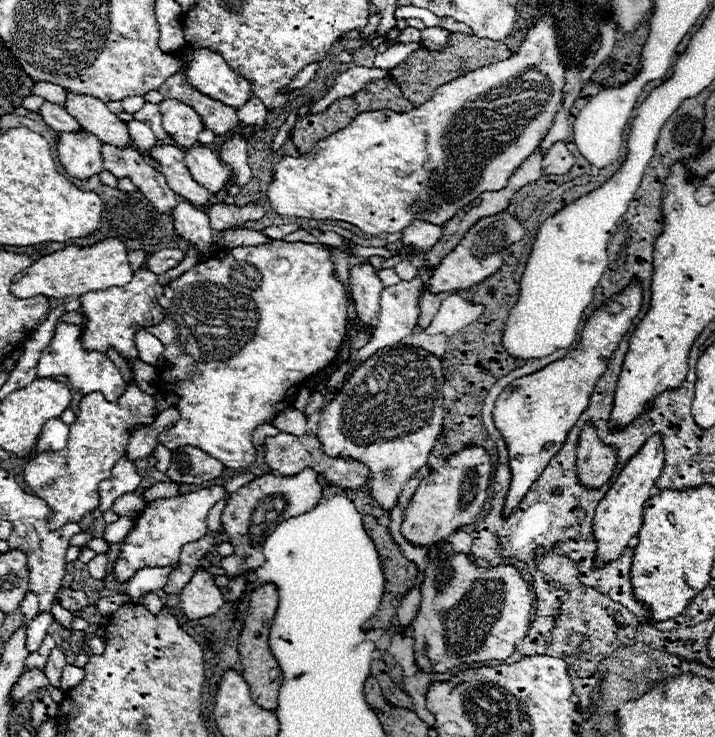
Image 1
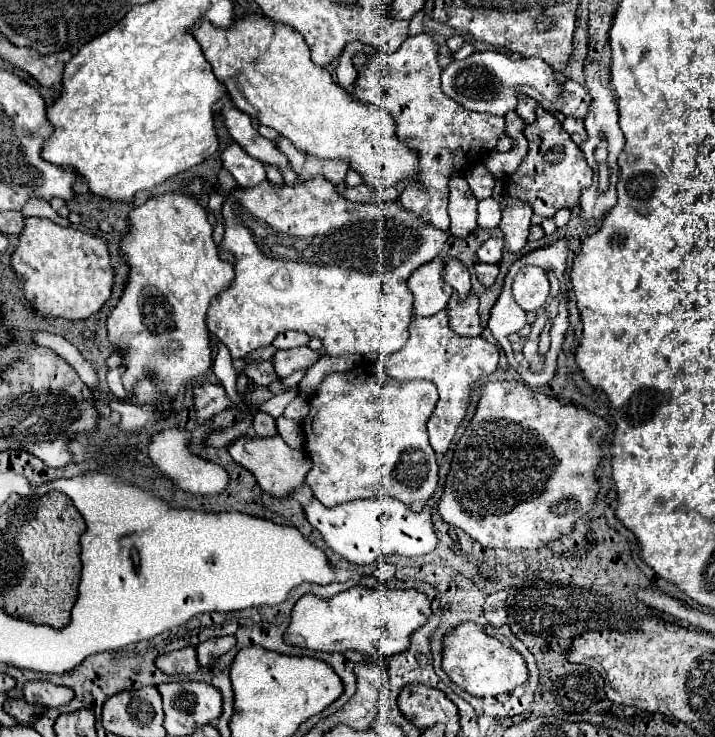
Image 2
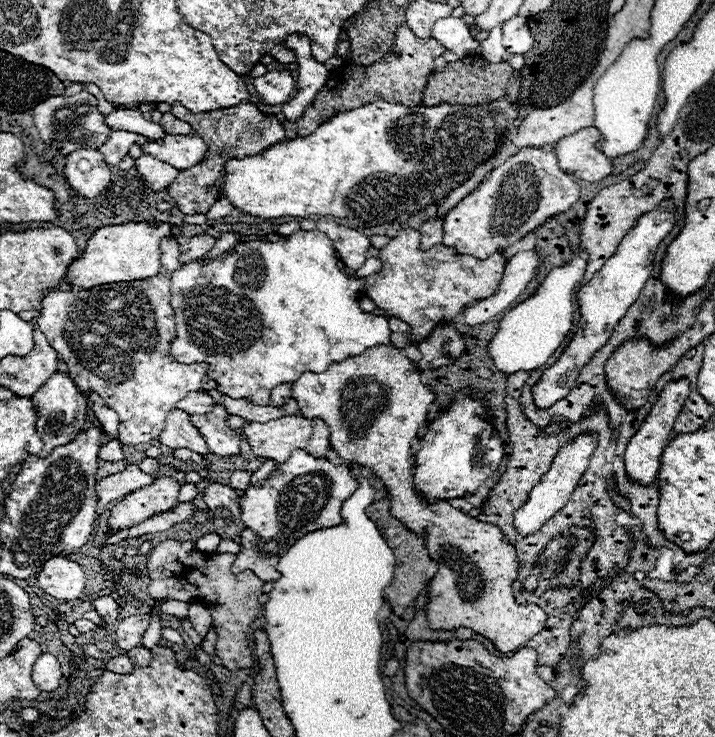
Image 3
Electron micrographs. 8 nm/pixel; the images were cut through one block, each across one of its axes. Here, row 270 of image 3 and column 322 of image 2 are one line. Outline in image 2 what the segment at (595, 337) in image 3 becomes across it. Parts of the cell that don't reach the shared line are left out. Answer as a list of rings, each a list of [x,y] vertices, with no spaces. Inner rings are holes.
[[[354,586],[328,600],[316,594],[302,596],[292,608],[290,626],[284,632],[284,642],[320,652],[360,650],[370,658],[390,658],[408,650],[410,634],[430,618],[430,602],[418,590],[388,590]]]

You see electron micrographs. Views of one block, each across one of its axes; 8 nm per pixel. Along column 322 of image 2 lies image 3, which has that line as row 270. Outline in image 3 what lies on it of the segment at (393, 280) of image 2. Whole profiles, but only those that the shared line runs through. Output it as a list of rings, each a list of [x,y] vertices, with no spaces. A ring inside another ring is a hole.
[[[296,230],[294,234],[290,234],[278,242],[270,242],[270,240],[238,242],[230,252],[226,252],[218,258],[184,264],[180,270],[176,270],[172,274],[172,280],[170,280],[172,300],[170,300],[170,304],[172,304],[174,316],[176,316],[176,338],[172,342],[170,354],[176,358],[176,362],[182,362],[182,364],[206,362],[208,364],[208,376],[218,382],[218,390],[222,394],[228,394],[232,398],[250,398],[252,404],[268,406],[270,404],[270,390],[282,382],[290,382],[290,380],[294,382],[296,378],[300,378],[302,372],[306,372],[306,370],[324,372],[332,362],[340,362],[346,356],[360,354],[362,350],[366,350],[374,344],[392,344],[390,342],[392,330],[388,326],[388,320],[384,316],[376,316],[376,314],[360,310],[358,292],[362,292],[362,288],[364,288],[364,280],[350,278],[344,270],[338,268],[338,258],[336,258],[336,250],[332,246],[332,240],[318,230],[308,230],[308,232]]]

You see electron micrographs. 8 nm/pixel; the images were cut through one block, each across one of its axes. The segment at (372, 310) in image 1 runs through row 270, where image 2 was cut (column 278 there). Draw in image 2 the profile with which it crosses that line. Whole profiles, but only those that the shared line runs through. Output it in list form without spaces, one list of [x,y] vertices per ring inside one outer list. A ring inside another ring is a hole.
[[[300,346],[300,348],[292,348],[292,350],[278,350],[274,354],[274,370],[280,378],[290,376],[296,370],[302,368],[310,368],[316,360],[320,360],[320,352],[310,350],[308,346]]]

